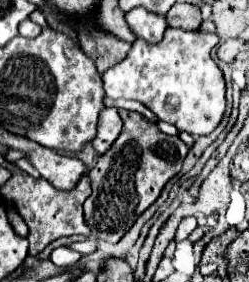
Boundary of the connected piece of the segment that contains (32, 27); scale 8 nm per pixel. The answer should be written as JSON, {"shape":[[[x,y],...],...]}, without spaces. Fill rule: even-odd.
{"shape":[[[23,21],[21,25],[19,25],[19,35],[23,35],[23,37],[29,37],[29,39],[33,39],[33,37],[37,37],[41,33],[41,27],[37,25],[37,23],[33,23],[33,21]]]}

